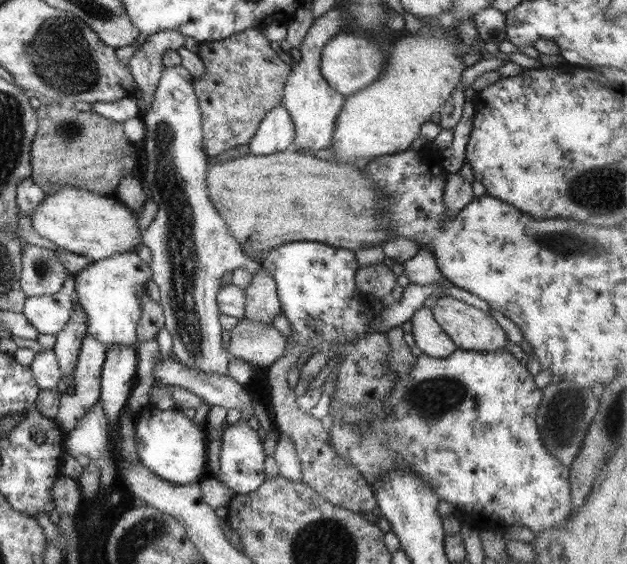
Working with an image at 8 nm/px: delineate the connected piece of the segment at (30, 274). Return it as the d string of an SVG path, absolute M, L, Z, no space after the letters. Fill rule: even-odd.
M27 244L22 250L22 269L20 272L21 287L27 297L51 295L63 288L64 278L69 275L63 267L55 250L46 249L39 245Z

